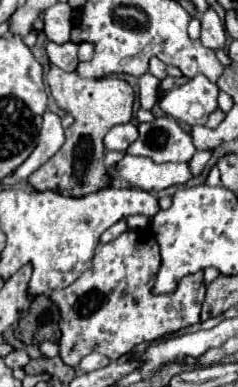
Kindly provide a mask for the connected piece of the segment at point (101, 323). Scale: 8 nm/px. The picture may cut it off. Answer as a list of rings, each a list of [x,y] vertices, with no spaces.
[[[127,230],[113,242],[99,244],[95,248],[93,266],[83,272],[81,278],[63,290],[51,292],[49,298],[59,306],[61,314],[59,356],[67,366],[77,368],[81,358],[91,350],[117,360],[141,342],[159,340],[161,336],[175,334],[181,328],[199,322],[205,298],[203,272],[185,276],[173,294],[155,296],[151,294],[151,288],[155,284],[159,264],[161,256],[153,234]]]

